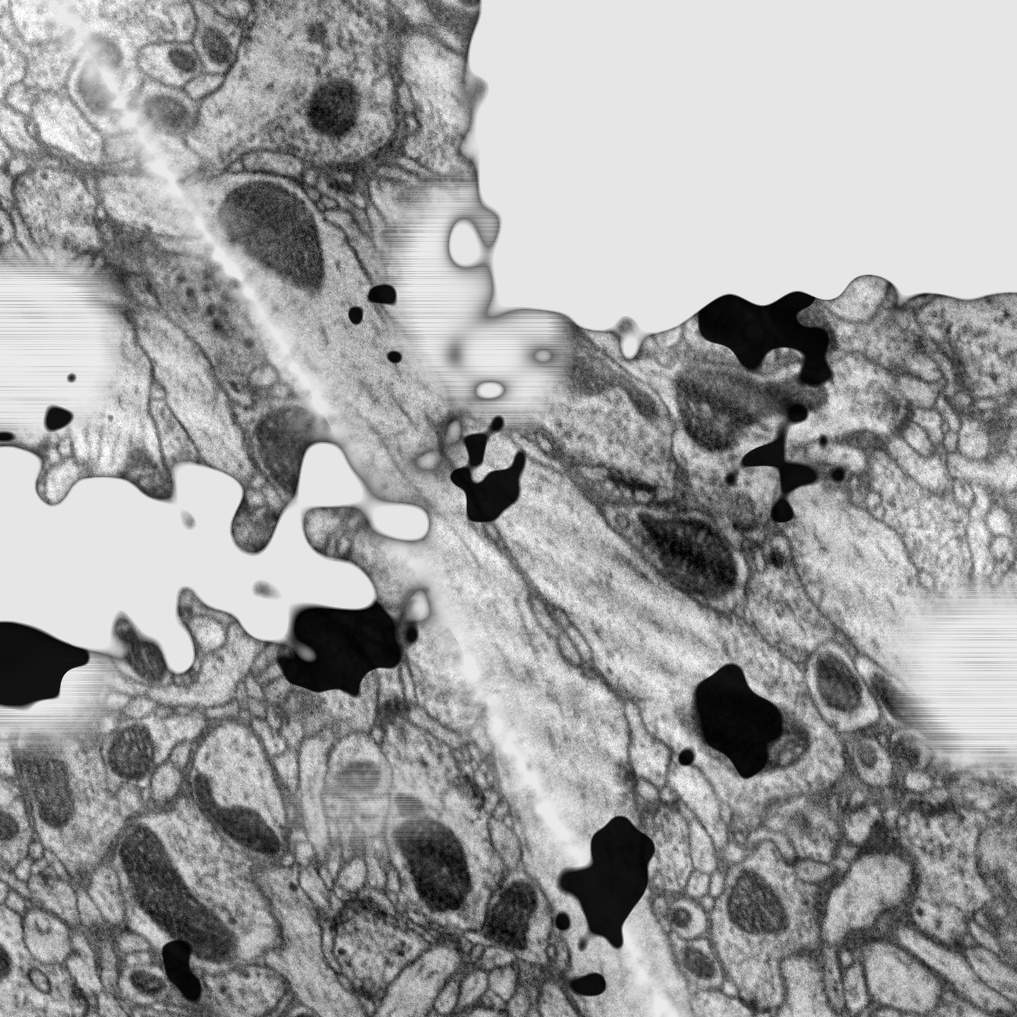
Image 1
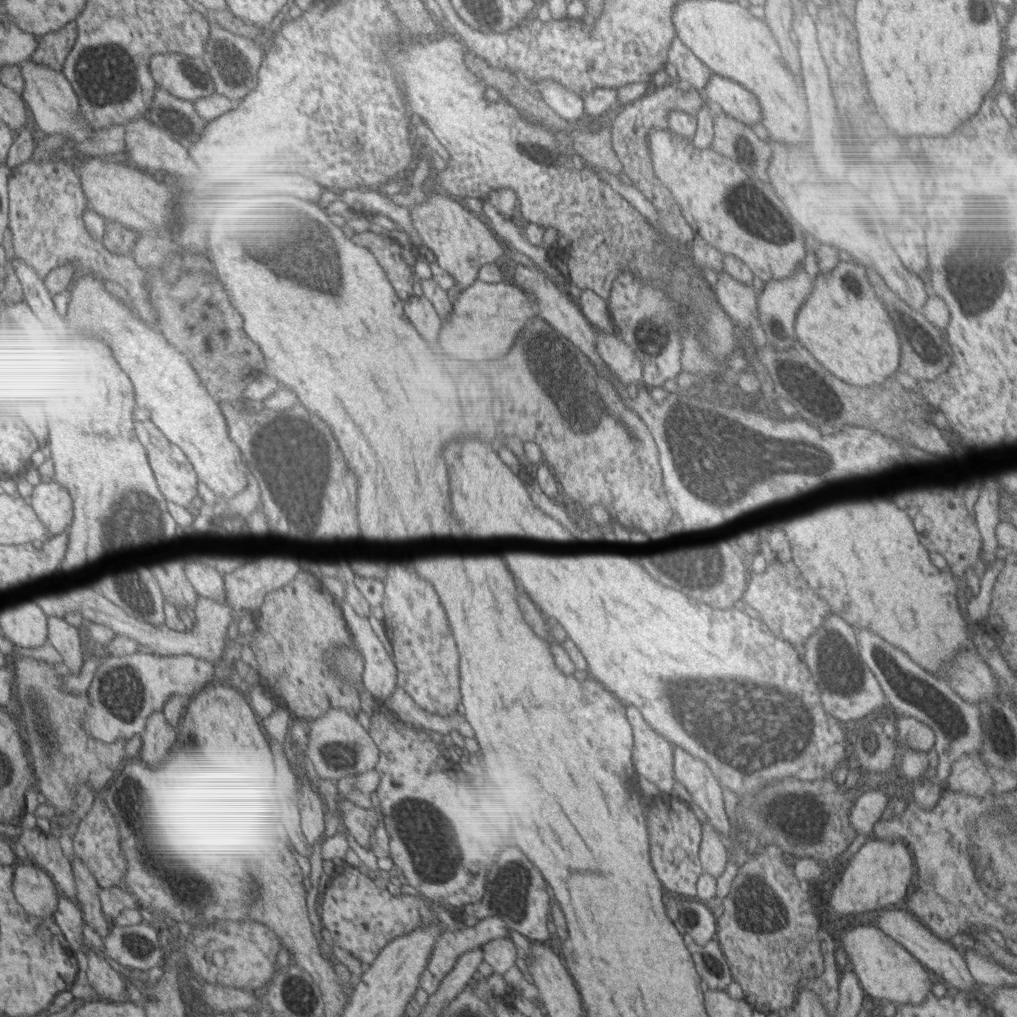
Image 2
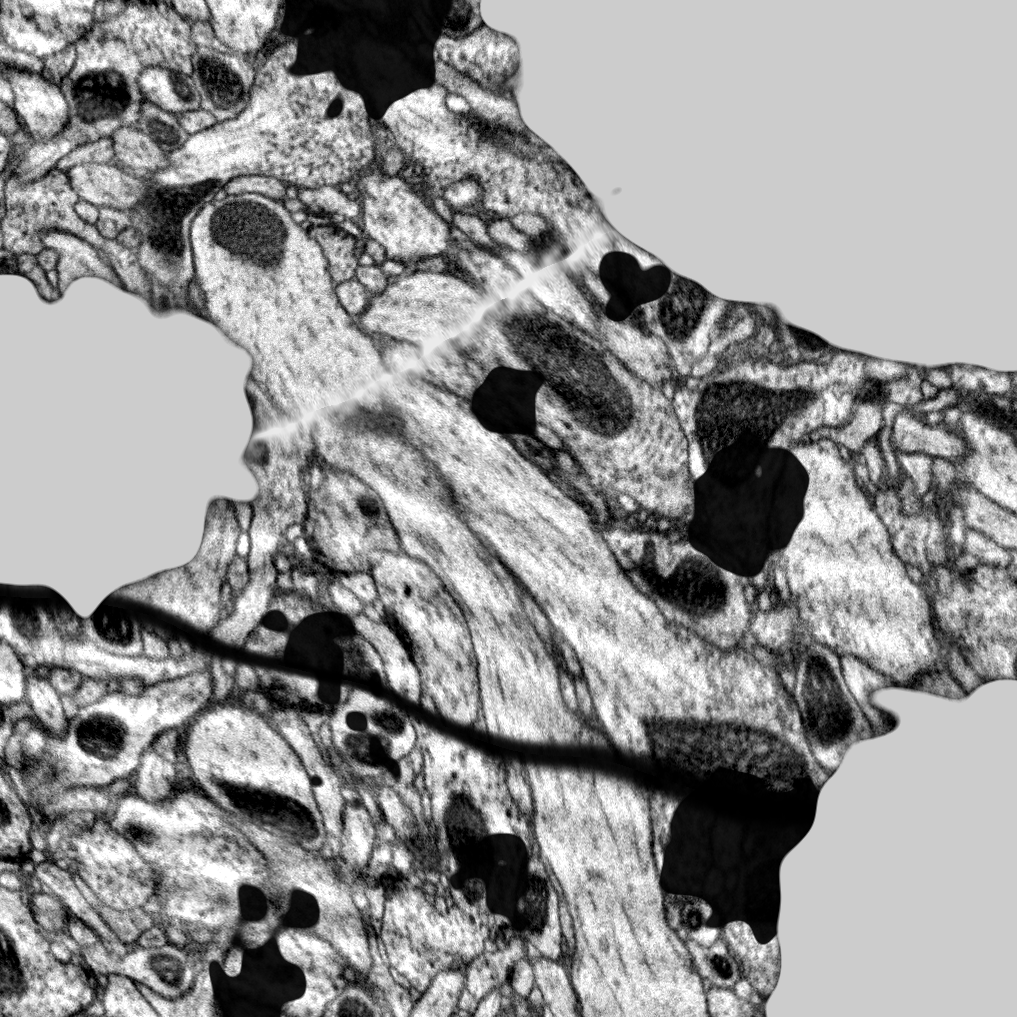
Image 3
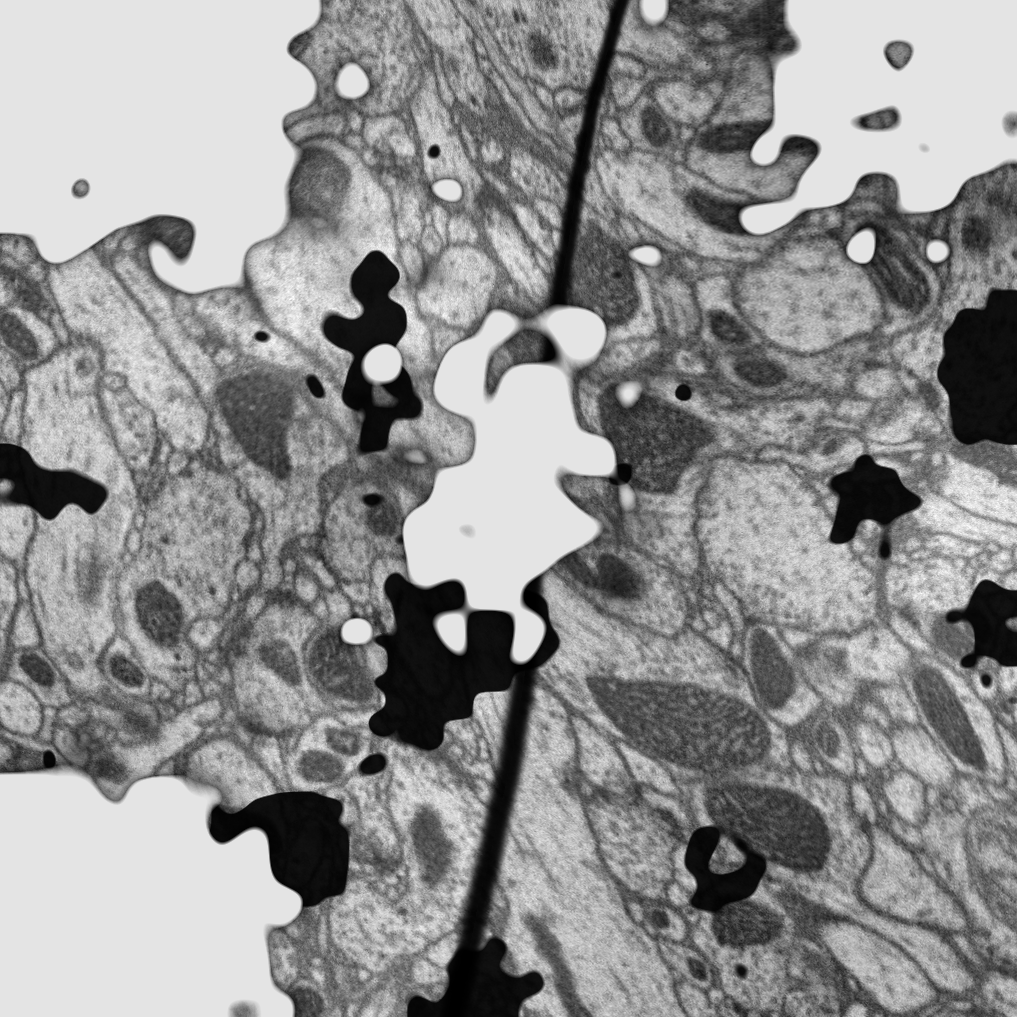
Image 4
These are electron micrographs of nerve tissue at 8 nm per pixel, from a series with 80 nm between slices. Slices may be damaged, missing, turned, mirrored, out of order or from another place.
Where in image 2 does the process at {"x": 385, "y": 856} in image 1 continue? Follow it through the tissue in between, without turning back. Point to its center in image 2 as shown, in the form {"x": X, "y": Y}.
{"x": 362, "y": 822}

